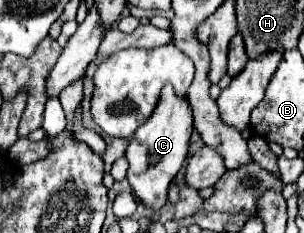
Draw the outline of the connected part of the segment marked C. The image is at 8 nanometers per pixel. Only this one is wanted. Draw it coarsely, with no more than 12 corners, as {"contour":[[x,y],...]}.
{"contour":[[164,85],[126,149],[126,179],[164,207],[188,155],[192,109]]}

